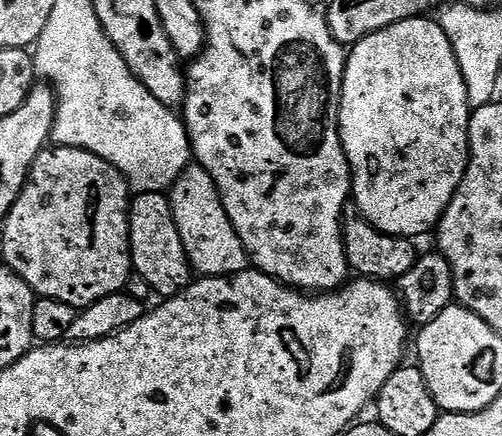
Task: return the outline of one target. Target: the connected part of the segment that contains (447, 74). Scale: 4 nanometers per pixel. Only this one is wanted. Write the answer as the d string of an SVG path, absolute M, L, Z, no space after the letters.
M412 16L406 20L395 22L378 32L367 34L358 44L348 49L345 58L345 73L341 87L341 109L337 112L337 128L341 131L341 145L349 163L351 173L351 200L356 211L365 217L365 221L379 231L392 236L418 238L424 232L432 233L441 223L441 215L447 210L457 188L463 182L463 174L469 165L469 118L471 105L467 98L467 86L463 82L463 74L459 70L459 62L455 58L455 50L451 50L451 42L447 42L447 34L443 34L440 23L436 19L429 20L425 16Z

